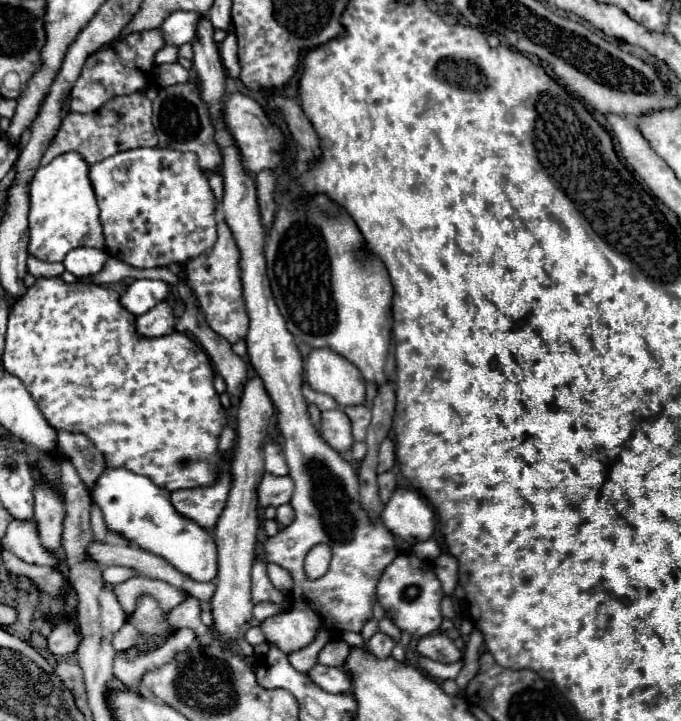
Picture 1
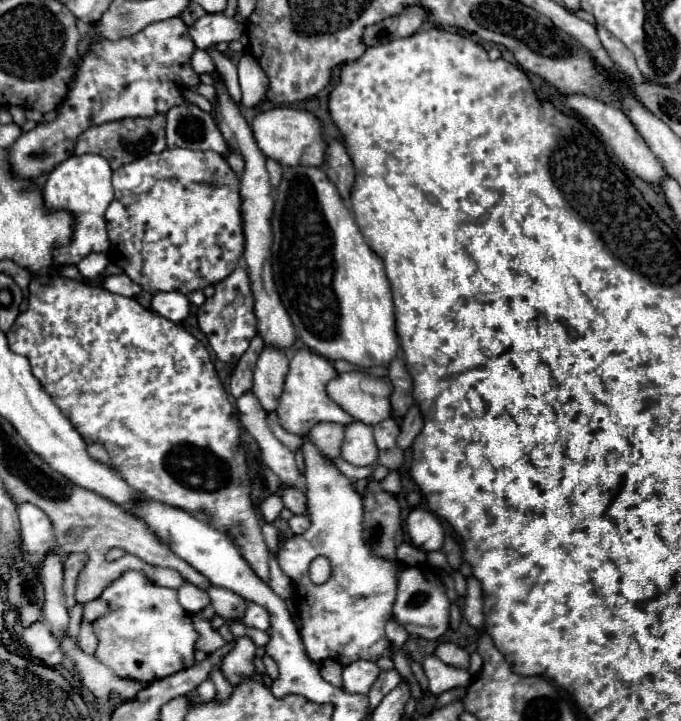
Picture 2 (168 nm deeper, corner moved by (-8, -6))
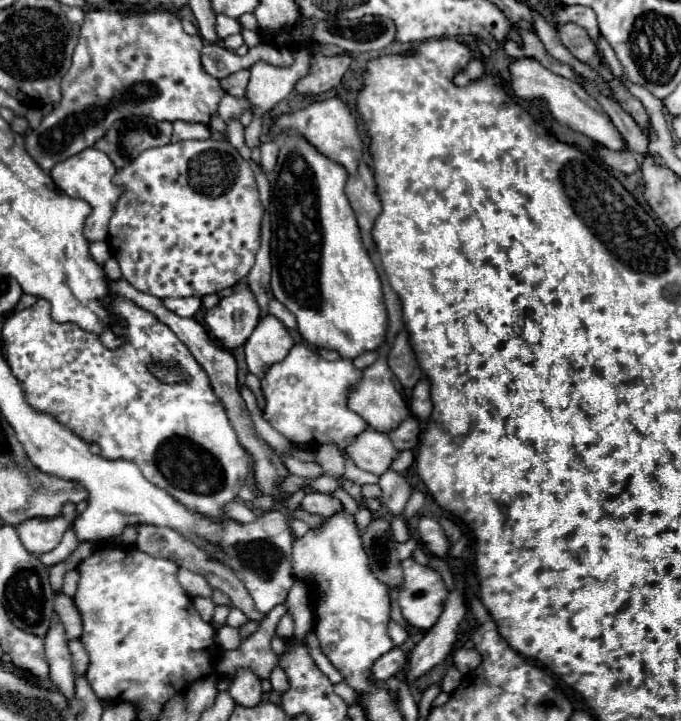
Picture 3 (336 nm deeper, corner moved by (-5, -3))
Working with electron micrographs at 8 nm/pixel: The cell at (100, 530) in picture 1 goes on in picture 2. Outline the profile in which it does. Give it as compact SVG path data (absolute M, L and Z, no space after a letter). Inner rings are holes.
M90 444L90 446L88 446L88 454L90 454L94 460L102 462L102 464L110 464L108 452L104 450L104 446L102 446L102 444Z

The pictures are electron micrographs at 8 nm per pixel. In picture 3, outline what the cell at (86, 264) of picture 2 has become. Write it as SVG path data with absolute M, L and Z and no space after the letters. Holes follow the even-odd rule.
M93 241L93 243L91 243L91 255L93 255L93 259L95 259L97 263L103 265L103 263L109 259L109 255L111 255L109 243L107 243L107 241Z

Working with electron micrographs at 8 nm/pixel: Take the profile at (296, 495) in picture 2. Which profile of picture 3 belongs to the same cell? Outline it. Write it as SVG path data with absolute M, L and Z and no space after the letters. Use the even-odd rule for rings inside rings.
M309 493L303 499L301 507L307 509L309 513L317 513L317 515L323 515L323 517L331 517L331 515L343 511L343 503L337 497L325 495L325 493Z

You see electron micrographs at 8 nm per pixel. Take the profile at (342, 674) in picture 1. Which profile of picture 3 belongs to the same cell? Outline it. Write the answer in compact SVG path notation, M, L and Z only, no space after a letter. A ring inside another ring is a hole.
M393 647L379 661L375 661L375 665L371 669L371 675L373 675L375 681L385 683L389 677L395 677L405 669L405 661L407 661L407 655L399 647Z

